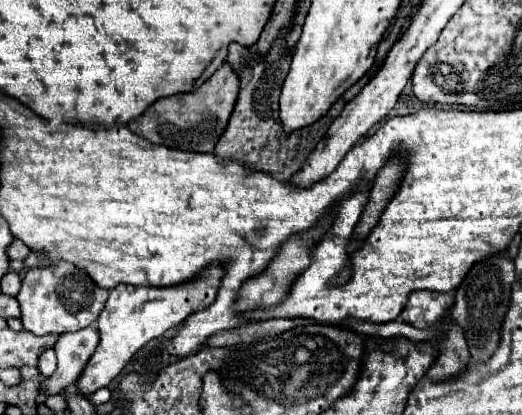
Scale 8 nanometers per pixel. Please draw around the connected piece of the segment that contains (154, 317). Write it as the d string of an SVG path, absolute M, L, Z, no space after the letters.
M210 271L206 279L198 279L198 283L190 283L190 287L134 287L120 283L110 289L98 317L100 345L90 357L86 371L82 371L82 379L78 379L80 393L90 395L96 389L106 387L114 377L120 375L136 351L146 347L152 339L162 337L168 329L176 327L182 319L186 319L186 315L190 315L190 311L194 311L194 307L210 303L210 299L214 299L214 287L218 287L218 275Z

